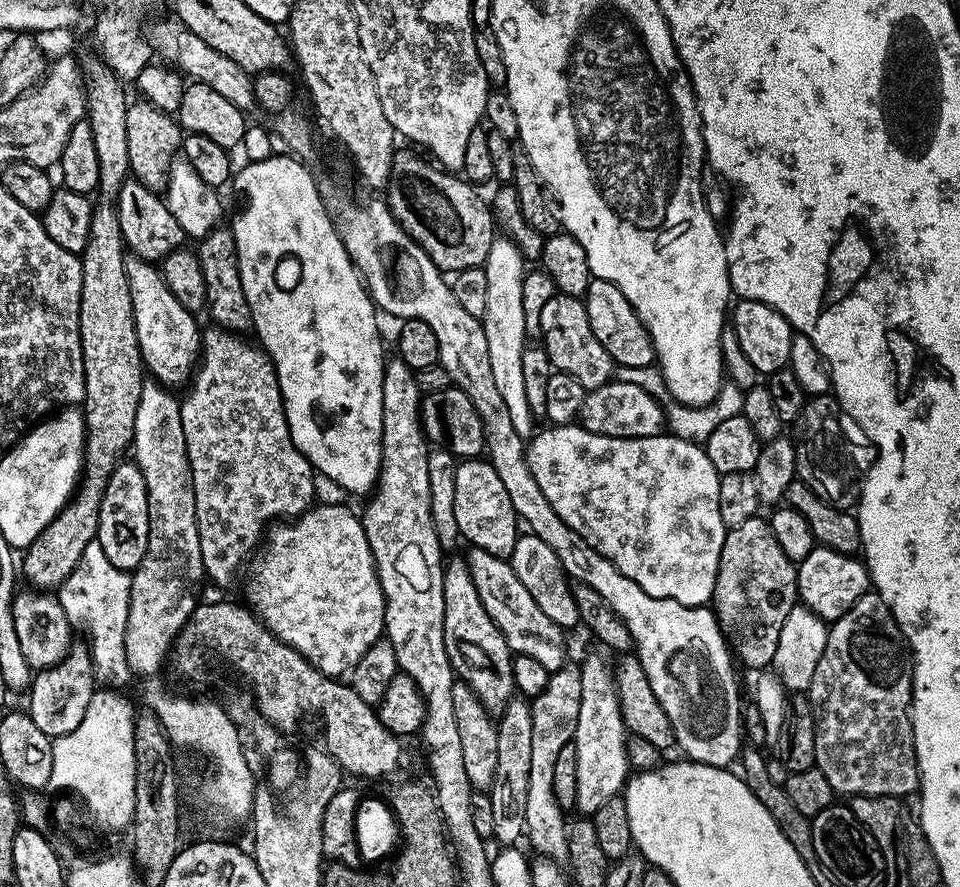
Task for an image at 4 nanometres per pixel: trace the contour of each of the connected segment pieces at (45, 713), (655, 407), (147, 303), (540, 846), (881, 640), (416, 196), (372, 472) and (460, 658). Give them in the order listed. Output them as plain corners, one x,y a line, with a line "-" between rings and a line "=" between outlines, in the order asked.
72,646
54,667
37,671
33,675
30,691
27,693
26,711
32,717
34,726
42,730
42,734
49,738
65,736
78,726
78,722
82,722
82,714
86,714
86,706
90,706
90,698
98,691
92,664
87,647
=
613,378
608,383
591,389
584,397
578,417
581,428
610,438
646,438
665,431
664,404
645,390
643,383
631,378
=
135,254
125,255
126,278
130,282
130,302
134,310
134,330
138,334
138,346
144,359
145,369
150,373
151,379
165,385
187,385
193,379
198,368
198,361
202,355
202,328
196,325
197,317
170,294
170,290
164,284
164,279
159,267
=
572,662
549,675
546,690
531,697
534,718
533,737
530,753
530,790
526,794
526,840
541,857
553,862
568,859
568,830
566,813
554,798
554,766
562,746
572,743
574,730
578,726
578,706
582,706
582,674
=
869,590
842,618
831,621
826,650
818,658
818,670
806,693
812,705
816,733
816,767
826,774
833,793
854,796
898,796
907,798
920,786
920,771
912,737
912,662
908,641
897,626
880,593
=
404,150
393,154
386,185
386,203
392,217
419,248
426,250
441,272
455,274
483,266
494,239
491,207
467,180
425,160
=
291,154
283,155
245,163
230,184
240,195
241,208
230,227
238,250
242,290
246,290
246,302
252,311
255,339
276,368
294,446
321,477
324,475
356,496
367,497
376,487
382,462
382,378
386,355
376,325
378,309
328,216
317,177
312,177
307,163
=
464,558
449,559
444,565
444,645
453,673
478,694
488,712
498,714
513,700
516,692
512,673
514,653
502,630
498,630
490,614
486,614
486,606
482,606
482,598
478,598
478,586
474,586
470,566

